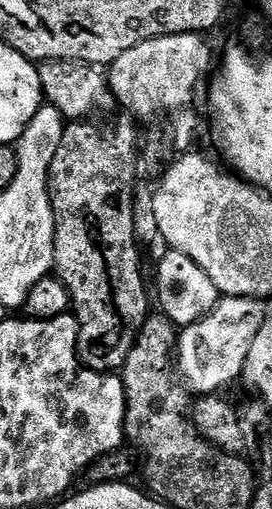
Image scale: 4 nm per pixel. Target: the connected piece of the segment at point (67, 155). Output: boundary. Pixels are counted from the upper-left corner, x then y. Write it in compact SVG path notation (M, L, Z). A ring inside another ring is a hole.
M90 120L71 121L60 140L60 148L56 148L56 156L52 156L50 169L56 277L68 288L72 313L78 319L78 356L82 365L103 372L118 372L126 365L122 359L122 348L118 348L118 352L112 352L116 350L112 344L116 344L116 338L122 338L124 346L124 338L128 334L128 322L118 311L116 282L112 274L110 278L109 270L121 271L131 264L134 253L140 250L140 241L134 230L134 187L136 167L140 162L140 141L138 142L138 134L134 131L135 123L127 121L116 123L114 130L101 130L100 127L93 126L93 121Z

